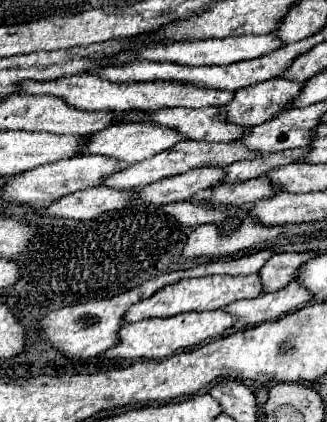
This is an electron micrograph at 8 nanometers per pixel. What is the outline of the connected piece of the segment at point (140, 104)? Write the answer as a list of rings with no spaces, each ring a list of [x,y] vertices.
[[[64,76],[52,82],[36,82],[36,80],[22,80],[18,84],[20,94],[52,94],[70,104],[78,110],[88,112],[128,112],[128,110],[160,110],[160,108],[174,108],[174,106],[186,106],[186,108],[204,108],[204,106],[218,106],[230,102],[230,92],[212,90],[212,88],[194,88],[186,84],[110,84],[106,80],[98,80],[98,76]]]

